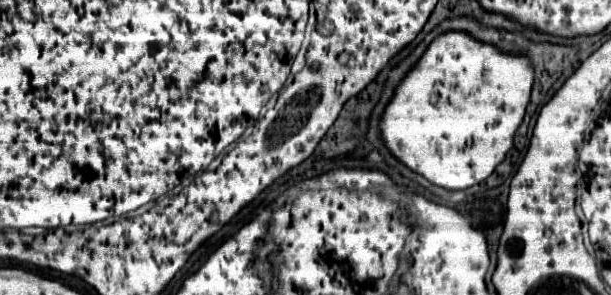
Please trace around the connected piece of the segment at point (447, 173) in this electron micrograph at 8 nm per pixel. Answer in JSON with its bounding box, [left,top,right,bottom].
[381,33,533,191]

